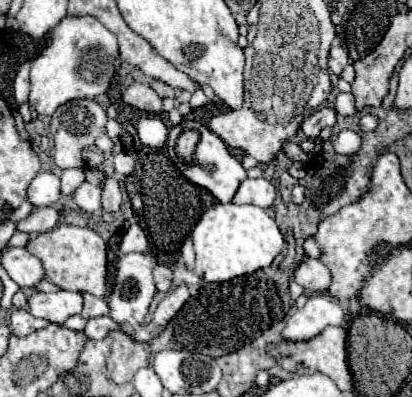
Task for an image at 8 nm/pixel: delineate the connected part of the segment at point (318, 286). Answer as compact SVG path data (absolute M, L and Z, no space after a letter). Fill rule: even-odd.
M306 258L294 272L294 280L308 292L326 292L330 286L330 270L314 258Z

